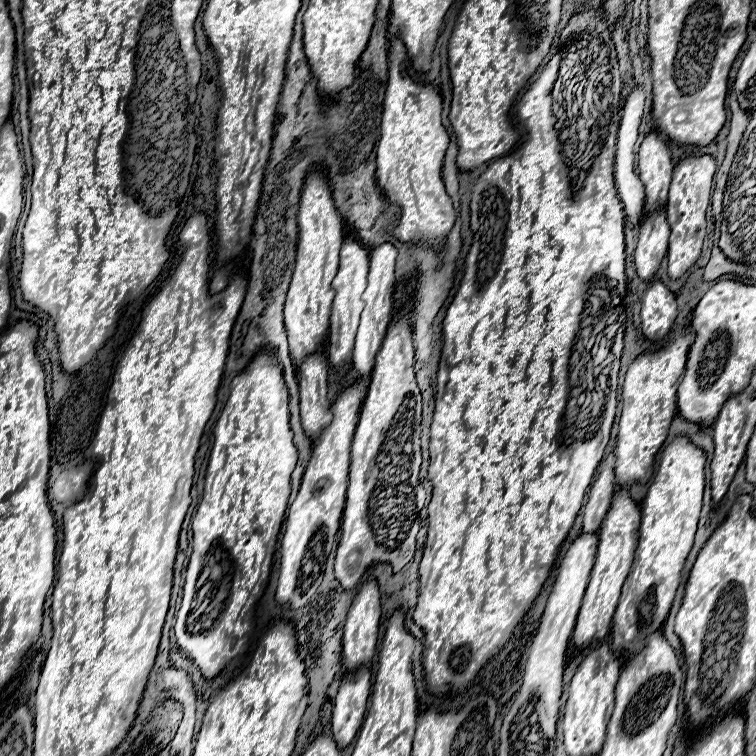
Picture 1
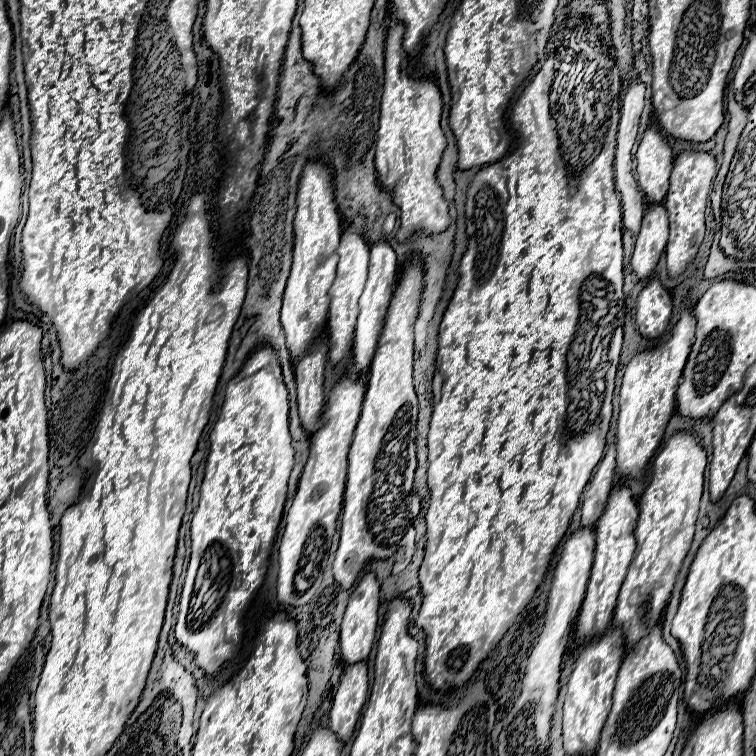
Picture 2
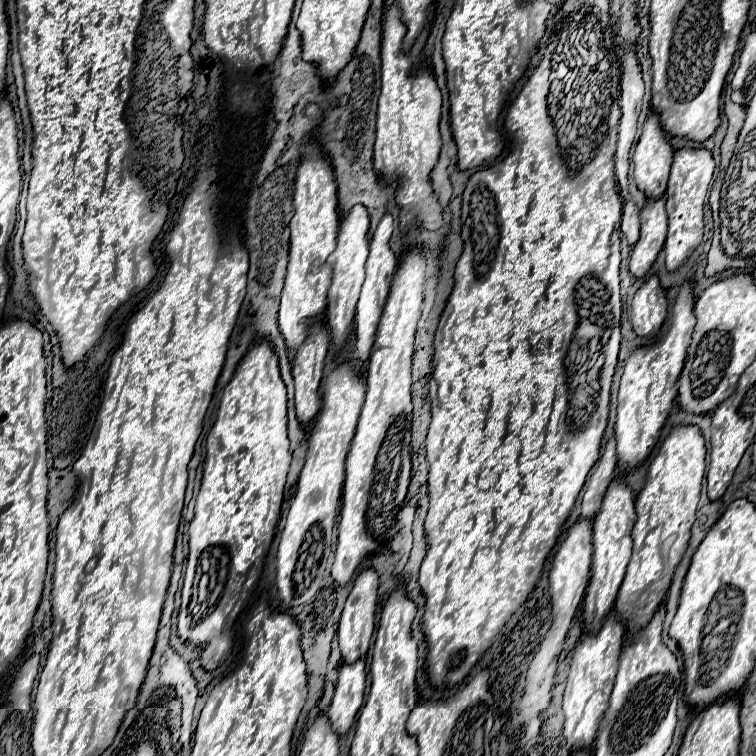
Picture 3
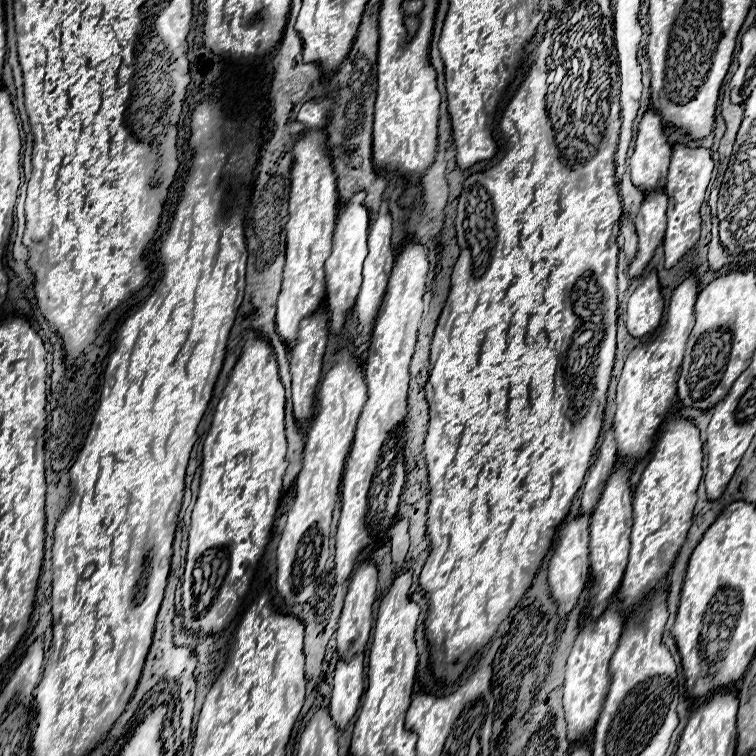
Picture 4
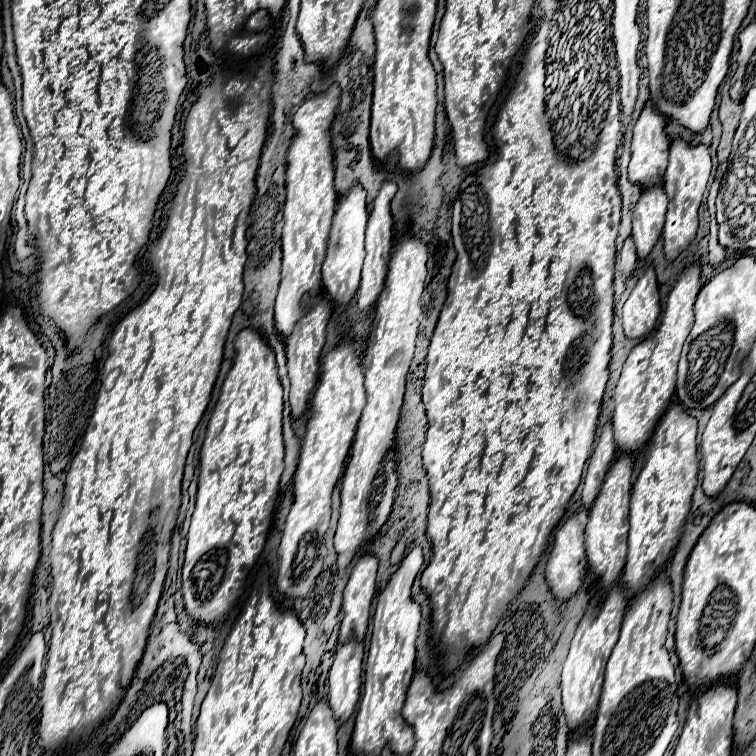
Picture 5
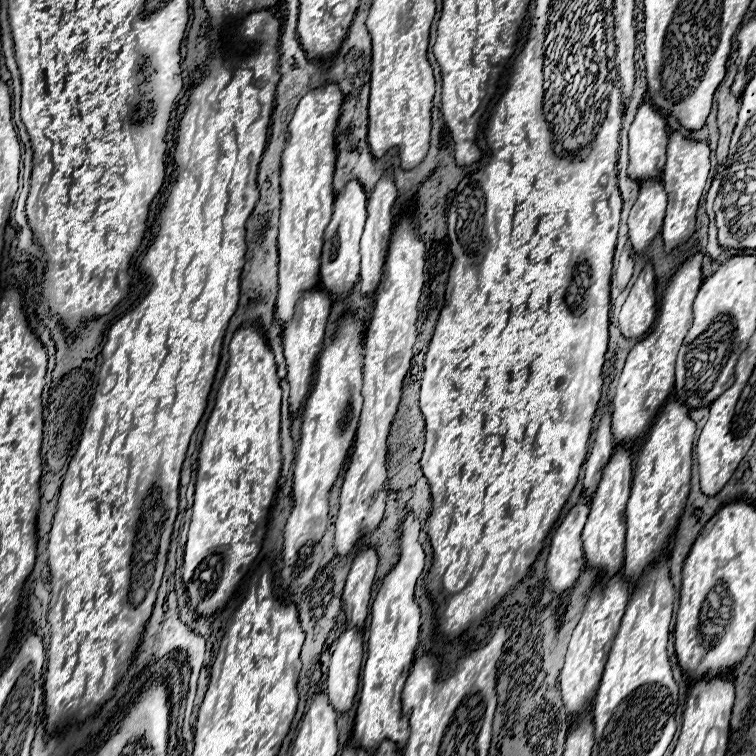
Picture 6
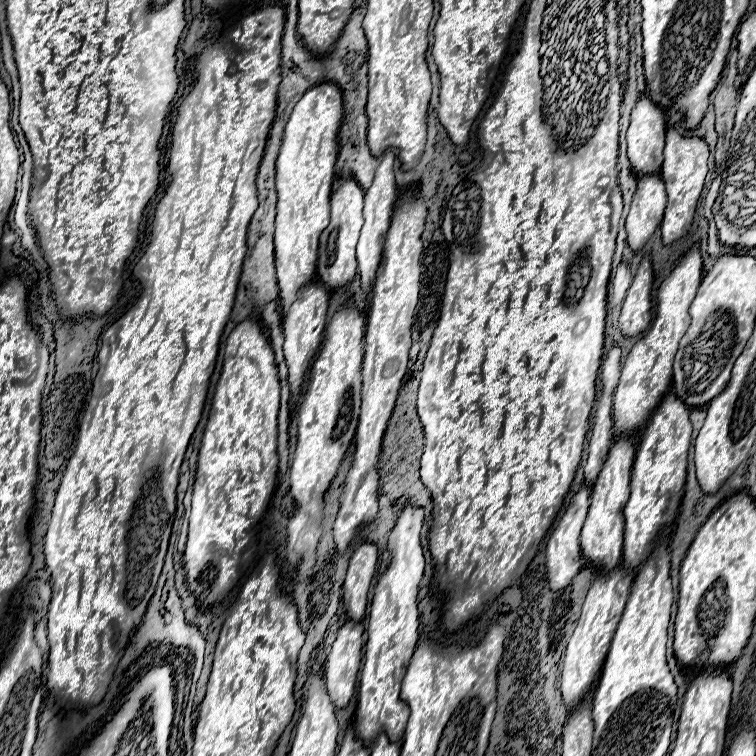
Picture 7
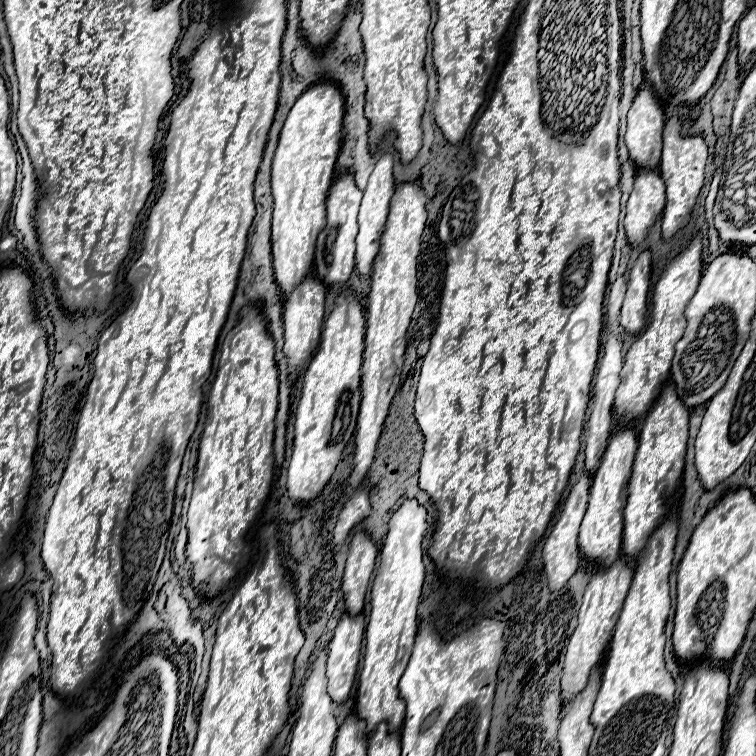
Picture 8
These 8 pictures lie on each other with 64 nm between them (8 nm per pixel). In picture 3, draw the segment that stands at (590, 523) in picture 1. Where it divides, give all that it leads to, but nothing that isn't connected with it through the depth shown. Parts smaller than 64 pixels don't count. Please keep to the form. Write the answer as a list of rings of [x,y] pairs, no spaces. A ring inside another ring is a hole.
[[[610,438],[604,446],[604,454],[596,462],[596,468],[592,470],[586,482],[586,492],[582,498],[582,518],[592,518],[600,510],[600,500],[604,498],[604,492],[612,482],[614,468],[616,468],[616,440]]]

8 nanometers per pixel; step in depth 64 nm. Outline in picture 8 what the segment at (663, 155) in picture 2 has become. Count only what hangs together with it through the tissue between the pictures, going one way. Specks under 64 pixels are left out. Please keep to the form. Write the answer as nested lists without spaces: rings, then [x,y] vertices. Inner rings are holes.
[[[642,86],[628,112],[628,130],[624,136],[630,158],[638,168],[658,168],[662,150],[662,128],[662,106],[658,104],[654,90],[650,86]]]

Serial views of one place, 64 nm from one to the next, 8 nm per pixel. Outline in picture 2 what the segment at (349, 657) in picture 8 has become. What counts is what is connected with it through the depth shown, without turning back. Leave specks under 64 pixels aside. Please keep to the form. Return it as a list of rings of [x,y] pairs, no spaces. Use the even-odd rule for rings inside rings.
[[[366,662],[346,666],[340,676],[340,686],[330,708],[330,728],[342,742],[346,742],[352,736],[366,696],[368,696]]]

